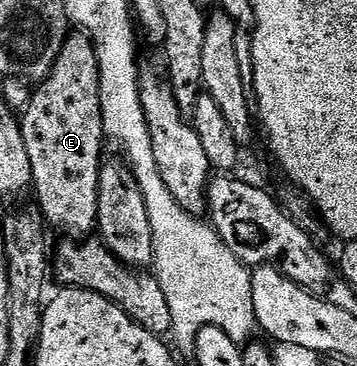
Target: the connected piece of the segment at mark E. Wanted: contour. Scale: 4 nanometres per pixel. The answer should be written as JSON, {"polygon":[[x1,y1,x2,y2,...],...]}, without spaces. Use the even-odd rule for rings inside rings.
{"polygon":[[77,29,66,37,54,67,32,92,29,107,20,120,27,157,31,157,31,187,35,195,37,191,36,206,46,224,58,227,65,237,92,236,89,234,97,231,101,142,106,142,107,136,101,120,97,50,84,31]]}

